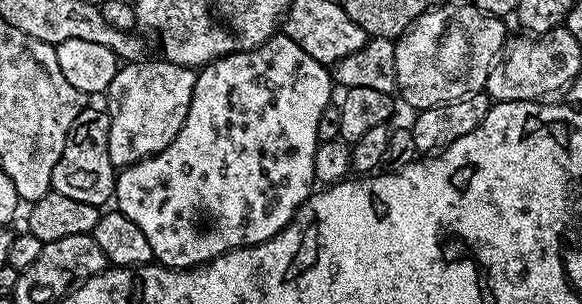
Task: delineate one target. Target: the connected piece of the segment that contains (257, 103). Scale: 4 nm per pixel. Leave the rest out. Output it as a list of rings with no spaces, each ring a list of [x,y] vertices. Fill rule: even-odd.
[[[273,35],[264,45],[245,53],[231,53],[219,57],[217,61],[211,61],[196,74],[190,111],[186,115],[186,123],[178,131],[178,135],[174,135],[174,143],[170,143],[170,147],[158,151],[152,157],[142,159],[133,165],[123,166],[117,172],[115,208],[124,213],[126,219],[130,219],[130,223],[135,223],[142,230],[142,235],[146,235],[150,242],[153,258],[167,269],[192,269],[196,265],[213,261],[218,255],[229,253],[231,249],[257,245],[278,235],[292,222],[296,212],[312,196],[317,184],[314,175],[314,151],[318,144],[318,119],[322,119],[322,111],[326,111],[326,107],[333,104],[332,89],[334,90],[334,77],[329,66],[310,59],[310,55],[306,55],[306,51],[302,51],[302,47],[294,43],[294,39],[283,35]]]

